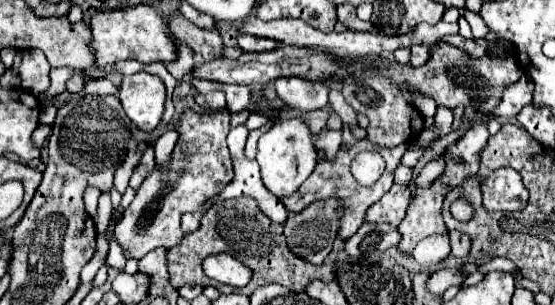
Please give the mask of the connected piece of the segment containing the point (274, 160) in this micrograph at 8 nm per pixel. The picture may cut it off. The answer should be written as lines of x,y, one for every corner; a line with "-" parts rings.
287,119
275,123
261,139
257,147
257,163
261,165
263,185
275,195
293,195
299,185
313,173
317,165
317,151
313,147
313,135
303,119

